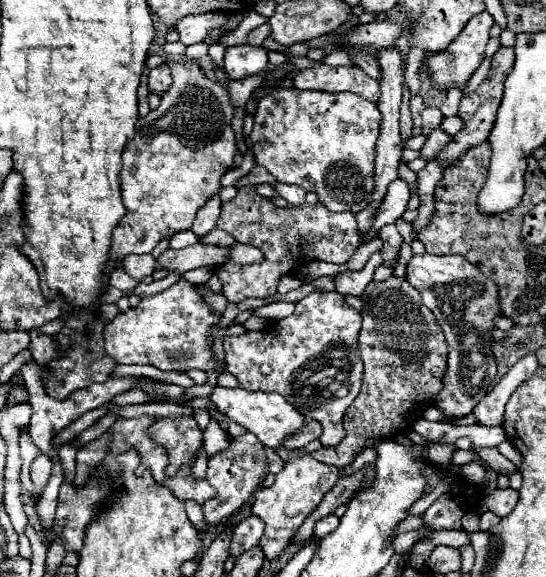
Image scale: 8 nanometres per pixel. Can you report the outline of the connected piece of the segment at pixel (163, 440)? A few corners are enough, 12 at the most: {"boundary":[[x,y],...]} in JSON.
{"boundary":[[159,416],[149,438],[167,450],[165,474],[193,464],[203,432],[193,416]]}

